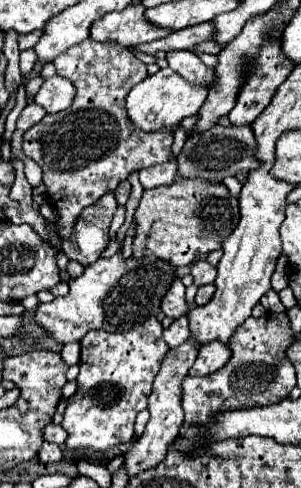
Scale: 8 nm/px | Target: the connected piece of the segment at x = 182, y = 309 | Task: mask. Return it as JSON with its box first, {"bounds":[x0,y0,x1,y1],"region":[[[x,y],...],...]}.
{"bounds":[162,278,186,318],"region":[[[174,278],[174,284],[170,284],[166,298],[162,298],[162,312],[170,318],[178,318],[186,314],[186,300],[184,300],[184,284],[180,282],[180,278]]]}

